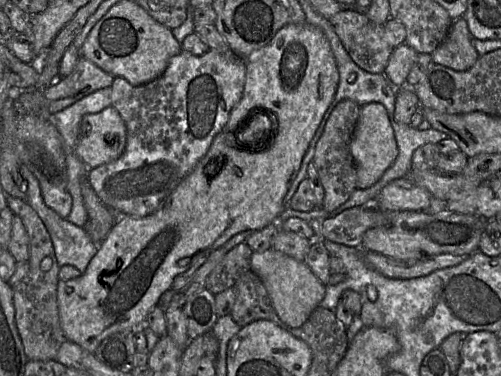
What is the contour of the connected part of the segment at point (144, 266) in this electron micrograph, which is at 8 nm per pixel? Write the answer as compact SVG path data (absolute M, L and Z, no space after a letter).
M307 22L285 25L263 49L247 59L242 97L194 169L153 213L145 217L118 216L86 270L77 278L59 280L58 309L66 339L94 354L108 336L123 331L135 333L136 328L146 324L148 314L160 297L173 287L175 277L198 258L211 254L241 231L258 231L277 222L286 208L285 195L334 99L338 83L339 72L327 37Z

